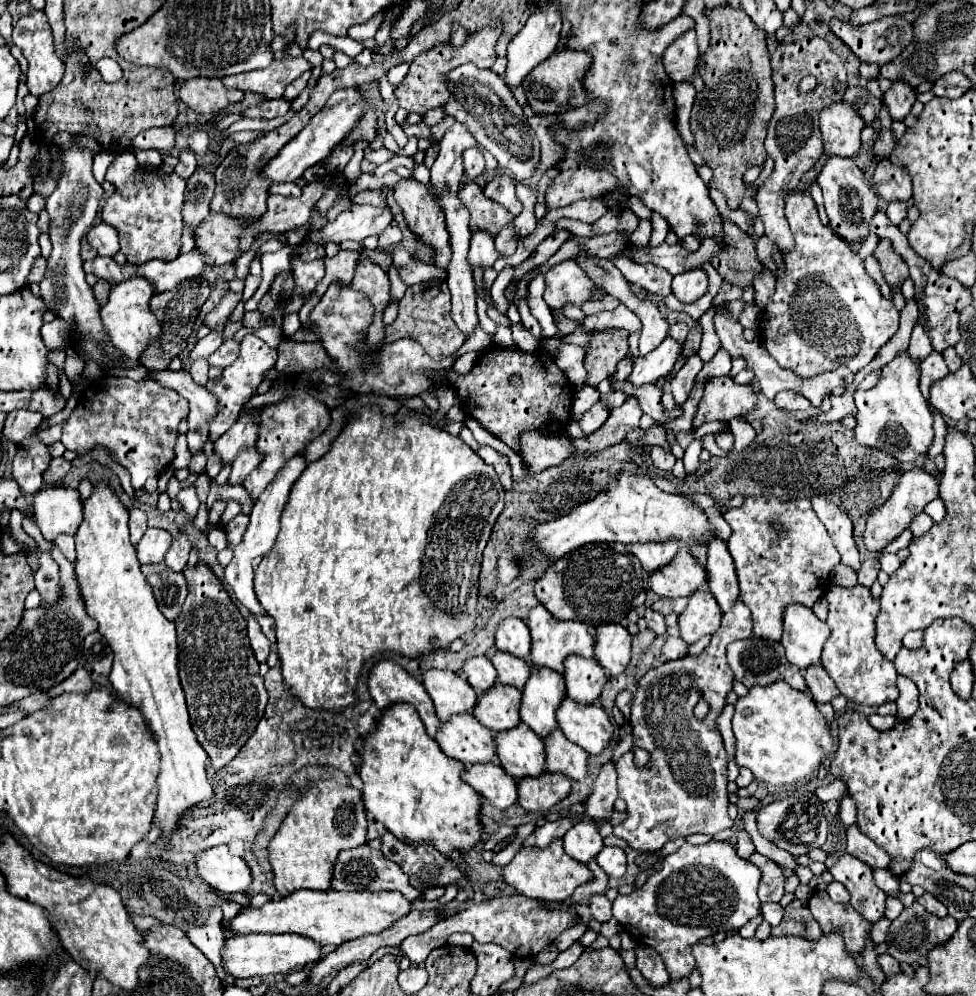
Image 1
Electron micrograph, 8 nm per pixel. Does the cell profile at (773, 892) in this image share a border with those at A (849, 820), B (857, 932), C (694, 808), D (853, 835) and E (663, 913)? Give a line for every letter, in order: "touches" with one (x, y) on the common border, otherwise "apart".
A: apart
B: apart
C: apart
D: apart
E: touches (759, 880)

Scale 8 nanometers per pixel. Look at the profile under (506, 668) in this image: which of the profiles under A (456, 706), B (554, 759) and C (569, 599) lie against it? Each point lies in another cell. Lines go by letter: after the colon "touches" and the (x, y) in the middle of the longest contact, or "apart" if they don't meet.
A: apart
B: apart
C: apart

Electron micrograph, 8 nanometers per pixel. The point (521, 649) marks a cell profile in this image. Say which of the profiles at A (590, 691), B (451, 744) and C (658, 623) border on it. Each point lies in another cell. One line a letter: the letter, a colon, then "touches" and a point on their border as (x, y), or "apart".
A: apart
B: apart
C: apart

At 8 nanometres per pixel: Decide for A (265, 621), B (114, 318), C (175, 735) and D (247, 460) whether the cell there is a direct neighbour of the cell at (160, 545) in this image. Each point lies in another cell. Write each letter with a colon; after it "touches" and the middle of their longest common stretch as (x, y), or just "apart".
A: apart
B: apart
C: touches (136, 554)
D: apart

